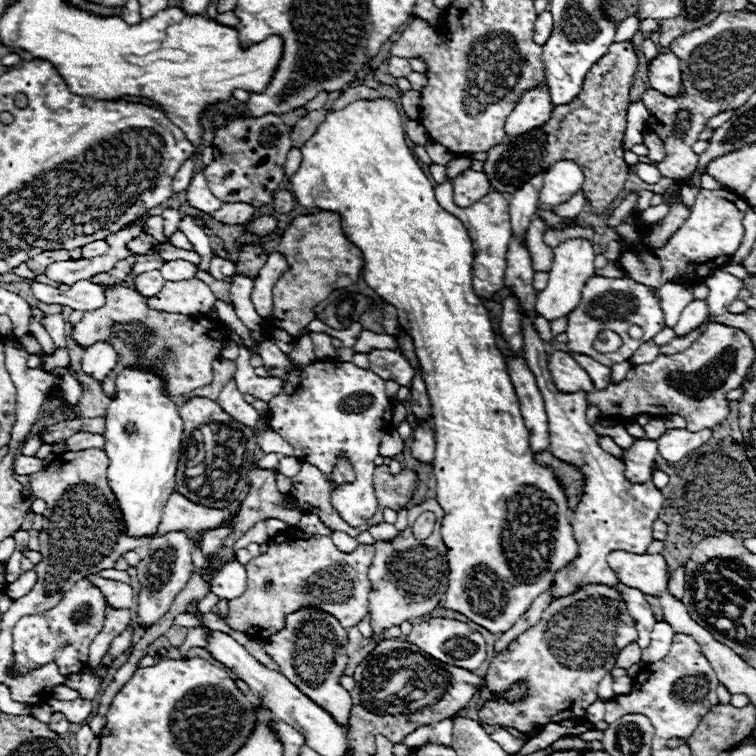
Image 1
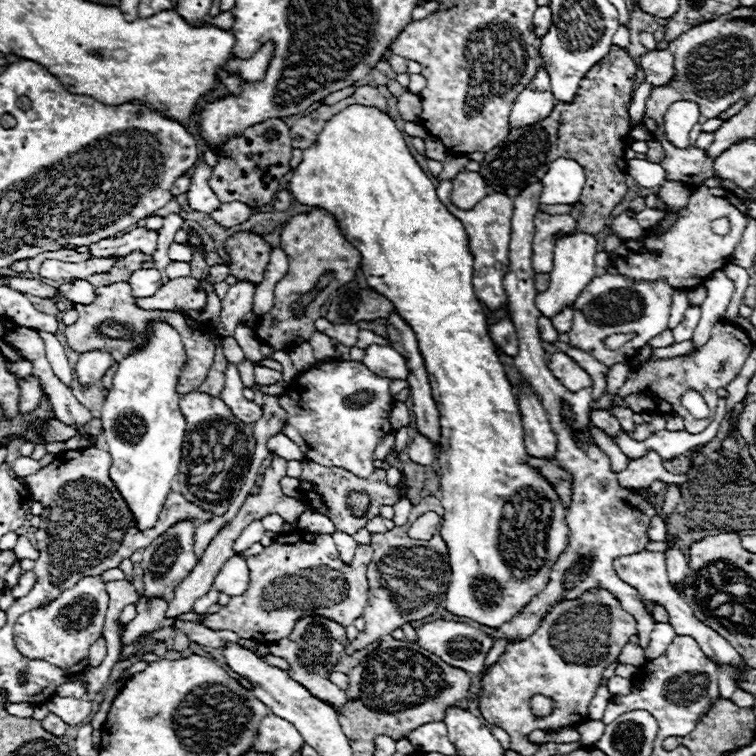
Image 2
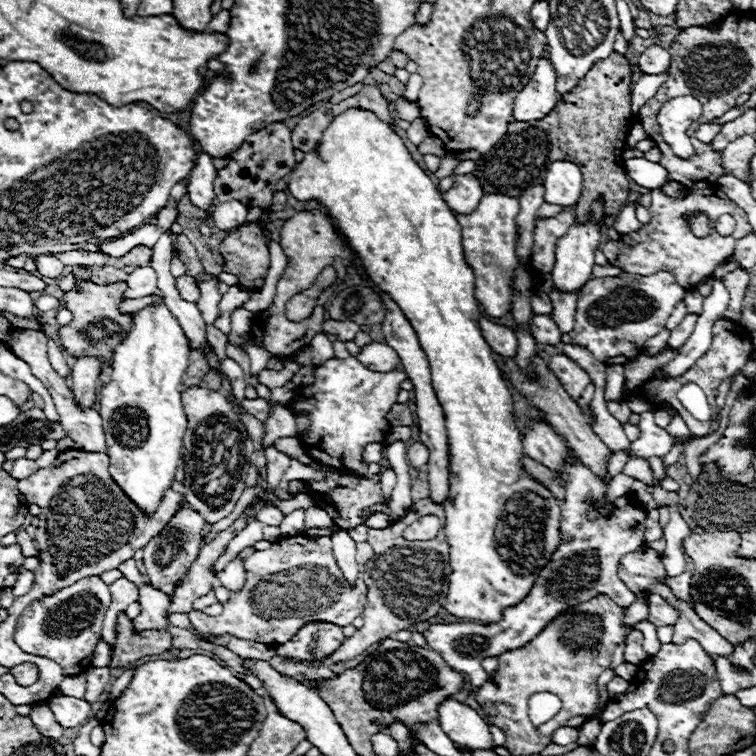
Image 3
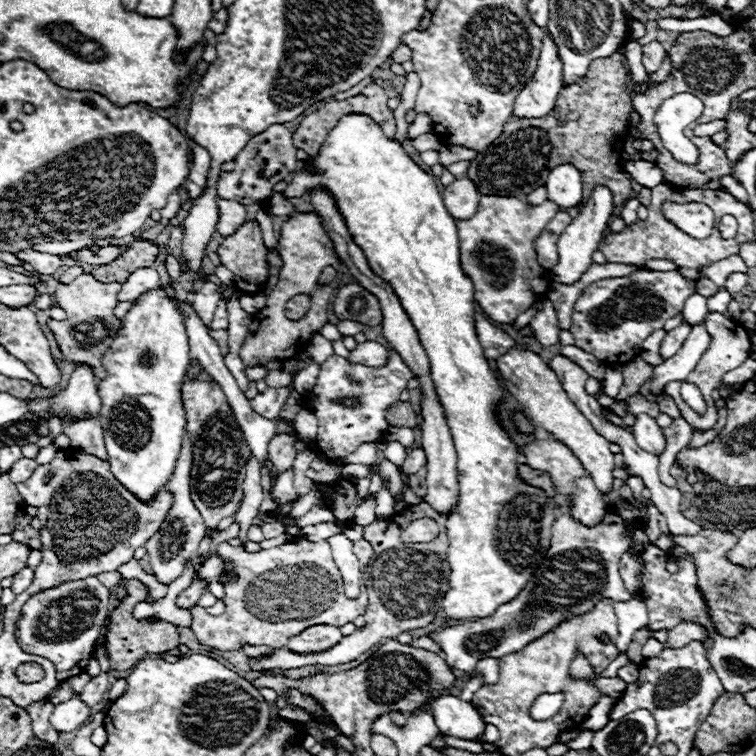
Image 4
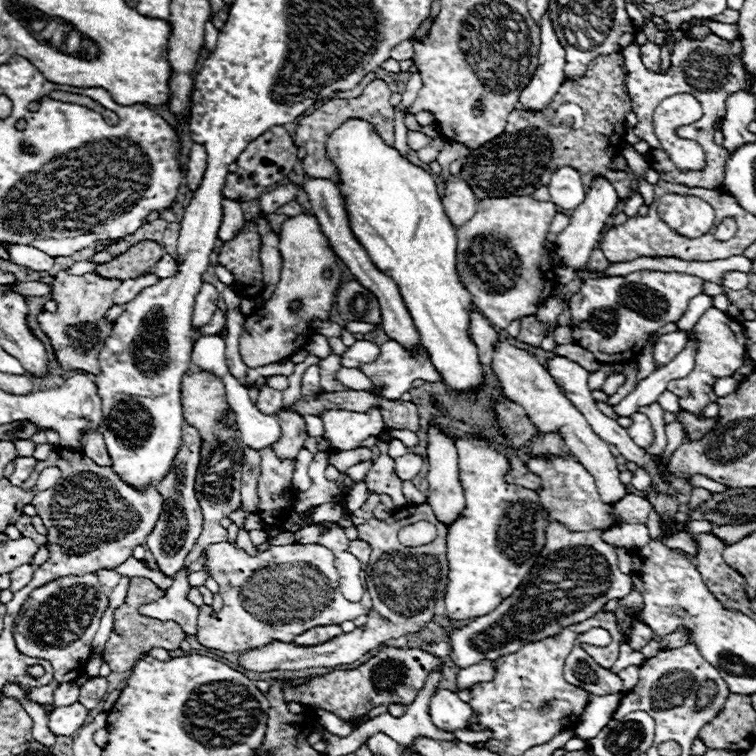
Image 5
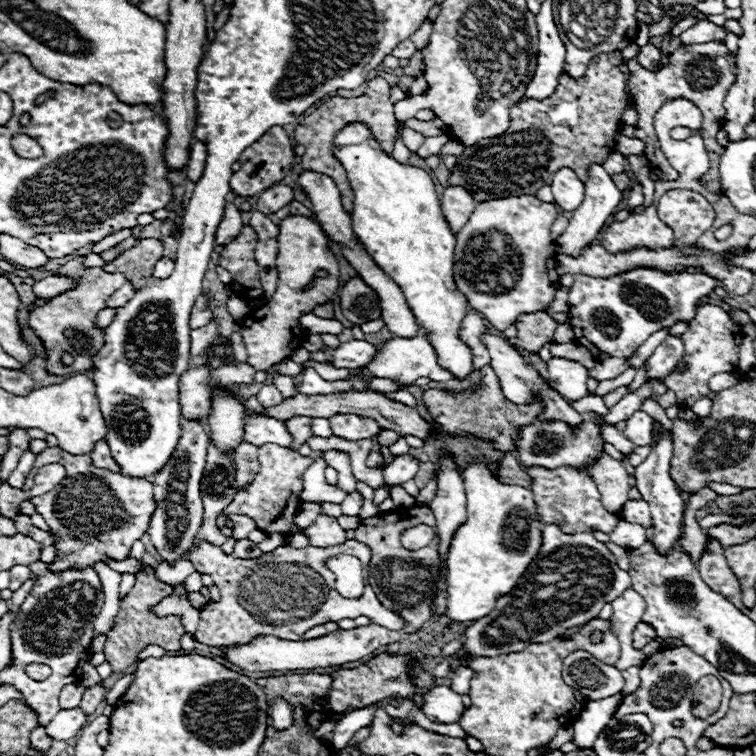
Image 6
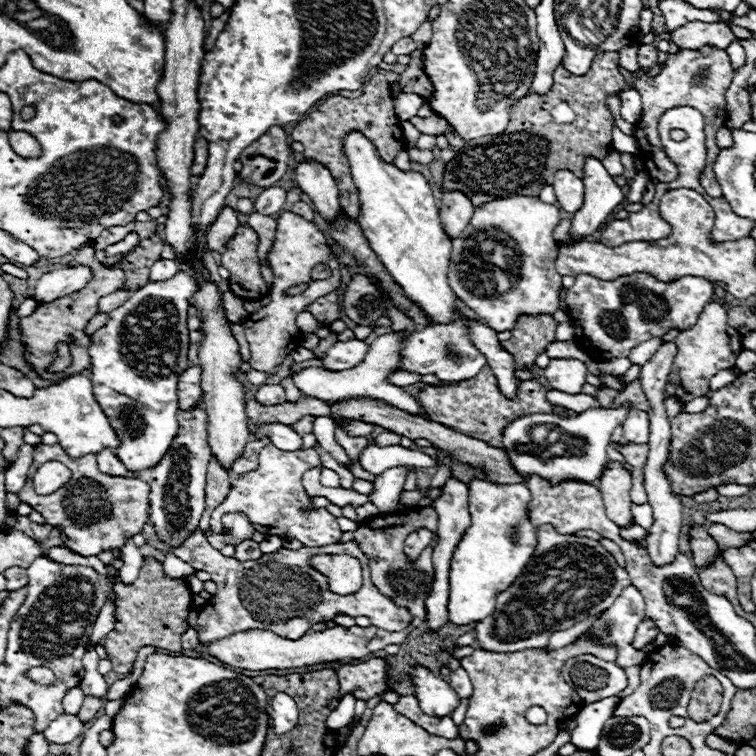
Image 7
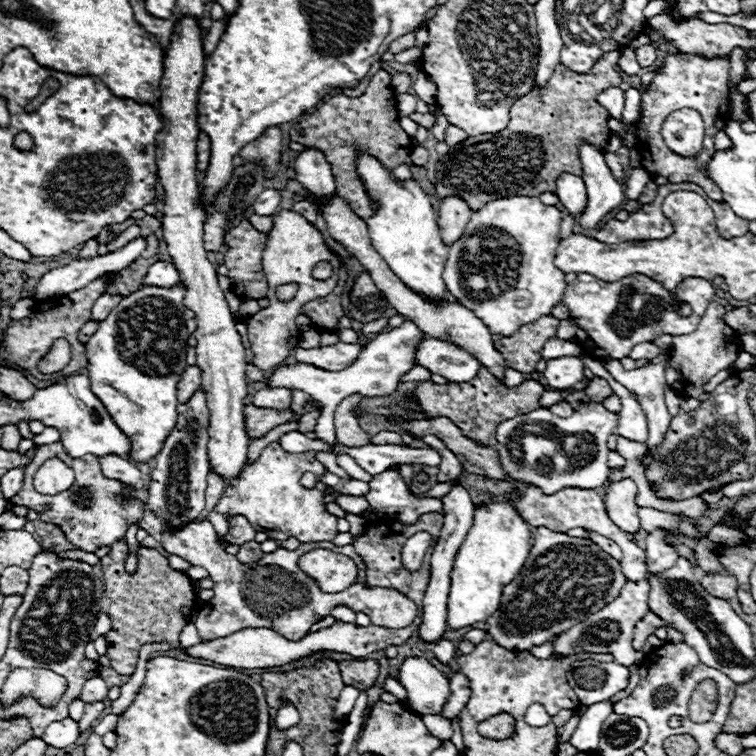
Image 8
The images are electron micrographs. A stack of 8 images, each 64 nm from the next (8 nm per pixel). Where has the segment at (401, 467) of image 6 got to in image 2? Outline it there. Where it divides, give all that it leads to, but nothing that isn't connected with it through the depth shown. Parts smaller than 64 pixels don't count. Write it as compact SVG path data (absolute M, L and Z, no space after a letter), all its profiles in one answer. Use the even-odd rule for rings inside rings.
M416 434L412 444L408 446L408 454L410 454L412 462L422 464L422 466L430 466L434 462L434 456L436 456L436 446L426 436Z

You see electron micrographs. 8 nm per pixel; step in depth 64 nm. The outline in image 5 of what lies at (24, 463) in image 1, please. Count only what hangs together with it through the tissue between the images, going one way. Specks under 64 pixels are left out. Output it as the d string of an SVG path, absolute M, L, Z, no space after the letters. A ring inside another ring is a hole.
M20 456L20 458L16 458L16 462L14 462L14 472L10 474L8 480L10 480L14 486L20 486L20 484L32 474L34 466L36 466L36 460L34 460L32 456Z

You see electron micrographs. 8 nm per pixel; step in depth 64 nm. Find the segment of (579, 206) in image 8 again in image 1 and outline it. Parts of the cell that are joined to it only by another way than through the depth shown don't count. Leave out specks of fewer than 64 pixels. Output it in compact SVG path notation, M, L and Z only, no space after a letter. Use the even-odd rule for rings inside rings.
M560 160L548 168L544 176L544 186L540 190L540 202L548 206L558 206L566 202L576 190L582 188L582 170L568 160Z

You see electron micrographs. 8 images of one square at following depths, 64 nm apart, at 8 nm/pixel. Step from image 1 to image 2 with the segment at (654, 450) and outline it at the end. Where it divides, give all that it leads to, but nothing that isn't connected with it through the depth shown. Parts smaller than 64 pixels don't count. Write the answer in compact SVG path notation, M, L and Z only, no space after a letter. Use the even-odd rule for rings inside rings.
M648 450L642 458L628 460L628 466L622 472L618 472L618 478L622 486L632 486L632 488L650 486L654 480L662 480L666 484L683 484L688 480L685 474L668 474L662 466L662 458L652 450Z

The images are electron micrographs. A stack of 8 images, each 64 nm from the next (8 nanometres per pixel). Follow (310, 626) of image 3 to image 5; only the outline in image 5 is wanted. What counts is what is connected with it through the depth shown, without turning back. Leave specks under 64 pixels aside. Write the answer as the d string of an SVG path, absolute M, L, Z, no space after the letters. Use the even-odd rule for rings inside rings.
M332 624L332 626L316 626L316 628L310 628L304 634L296 636L294 644L296 646L318 646L318 644L324 644L324 642L340 636L340 634L342 634L342 630L336 624Z

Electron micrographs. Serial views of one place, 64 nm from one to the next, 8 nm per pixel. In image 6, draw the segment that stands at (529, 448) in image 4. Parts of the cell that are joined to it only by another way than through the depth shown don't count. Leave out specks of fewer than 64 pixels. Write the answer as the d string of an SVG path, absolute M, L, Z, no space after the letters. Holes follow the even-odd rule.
M530 466L526 468L526 472L534 478L532 492L536 494L538 514L542 522L558 524L560 530L564 530L566 534L588 532L588 530L600 530L610 534L616 528L618 518L602 506L600 492L594 480L584 470L572 466L560 466L554 470L546 470L542 466Z

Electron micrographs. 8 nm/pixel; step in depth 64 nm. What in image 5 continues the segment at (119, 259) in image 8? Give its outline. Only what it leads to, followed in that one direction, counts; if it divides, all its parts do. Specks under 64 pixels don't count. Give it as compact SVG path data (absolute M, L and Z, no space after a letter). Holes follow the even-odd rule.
M24 282L24 284L12 284L10 286L12 292L20 294L20 296L44 296L50 292L50 286L42 284L42 282Z

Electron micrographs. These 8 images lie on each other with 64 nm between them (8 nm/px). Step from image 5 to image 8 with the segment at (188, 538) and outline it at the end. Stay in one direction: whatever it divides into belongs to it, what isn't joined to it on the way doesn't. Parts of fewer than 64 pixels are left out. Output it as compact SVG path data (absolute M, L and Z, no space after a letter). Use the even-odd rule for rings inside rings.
M198 390L190 402L178 404L176 430L166 438L162 452L156 456L156 464L148 482L148 508L164 520L166 526L180 528L196 522L204 510L204 492L208 478L208 420L204 390Z

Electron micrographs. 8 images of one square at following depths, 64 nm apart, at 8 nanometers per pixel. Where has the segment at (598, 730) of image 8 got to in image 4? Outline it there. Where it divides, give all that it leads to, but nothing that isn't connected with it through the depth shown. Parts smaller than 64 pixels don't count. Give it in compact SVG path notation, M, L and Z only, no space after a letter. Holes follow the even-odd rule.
M602 696L600 702L588 712L588 716L586 716L586 720L584 720L584 724L580 728L590 728L594 732L600 730L600 728L604 728L608 724L608 712L614 706L614 702L616 702L616 698Z

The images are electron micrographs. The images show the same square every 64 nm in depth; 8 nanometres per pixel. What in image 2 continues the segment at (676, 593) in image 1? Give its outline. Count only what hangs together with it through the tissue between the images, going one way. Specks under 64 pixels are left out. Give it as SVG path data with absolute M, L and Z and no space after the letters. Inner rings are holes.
M666 550L666 566L668 566L668 580L672 582L672 588L678 590L678 584L686 578L690 572L688 568L688 558L678 550Z

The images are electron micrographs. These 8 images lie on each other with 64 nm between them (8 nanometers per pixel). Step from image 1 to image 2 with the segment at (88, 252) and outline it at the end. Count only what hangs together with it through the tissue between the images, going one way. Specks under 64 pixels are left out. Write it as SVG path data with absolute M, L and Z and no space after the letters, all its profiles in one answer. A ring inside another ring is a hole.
M136 228L120 238L108 238L108 240L100 240L100 242L92 244L90 254L96 258L112 256L112 254L126 256L136 250L140 250L144 254L154 254L156 246L158 246L158 232L152 232L148 228Z

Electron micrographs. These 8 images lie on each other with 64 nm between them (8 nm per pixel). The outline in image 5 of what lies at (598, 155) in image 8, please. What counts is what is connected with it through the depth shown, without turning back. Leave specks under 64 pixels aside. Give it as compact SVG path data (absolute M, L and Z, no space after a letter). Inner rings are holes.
M596 178L584 202L570 216L568 228L558 234L556 246L598 246L606 220L612 216L616 204L618 196L612 184L604 178Z

